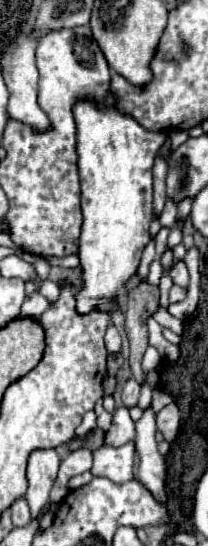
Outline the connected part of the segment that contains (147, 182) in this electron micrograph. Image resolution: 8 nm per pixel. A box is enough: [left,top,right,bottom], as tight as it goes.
[73,94,167,316]

